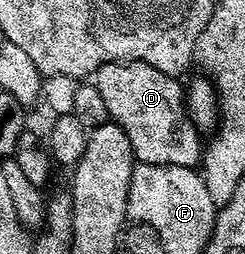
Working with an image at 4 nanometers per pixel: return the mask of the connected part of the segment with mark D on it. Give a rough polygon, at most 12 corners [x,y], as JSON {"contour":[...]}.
{"contour":[[146,62],[94,74],[141,164],[196,168],[185,85]]}

